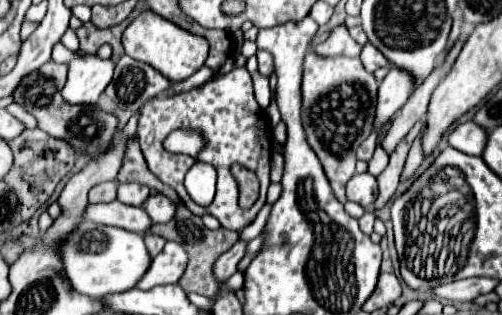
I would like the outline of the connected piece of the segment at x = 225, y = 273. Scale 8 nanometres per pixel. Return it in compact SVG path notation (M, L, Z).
M237 241L237 245L233 245L227 253L219 255L219 259L213 265L213 277L217 281L225 281L227 277L231 277L235 273L235 263L245 255L245 247L247 247L247 243Z

